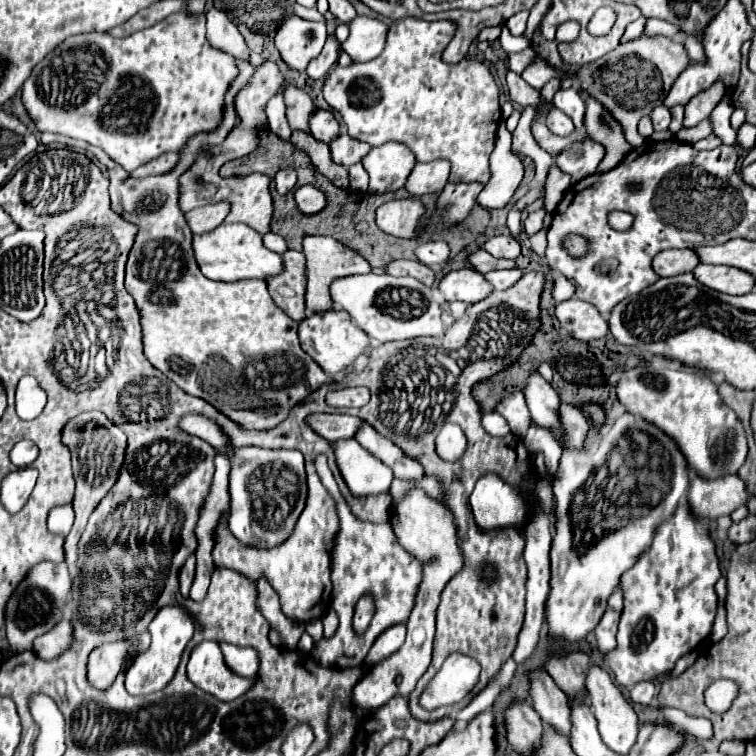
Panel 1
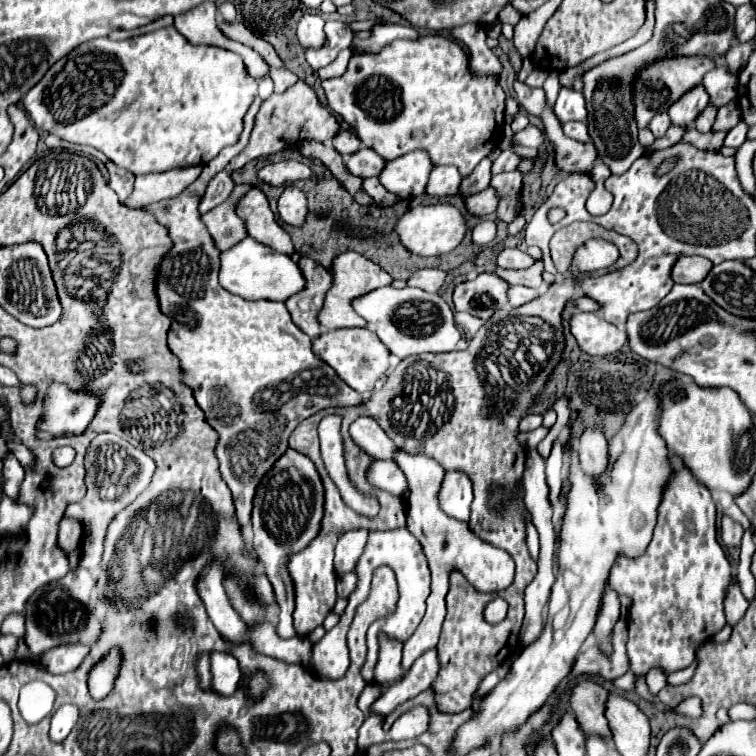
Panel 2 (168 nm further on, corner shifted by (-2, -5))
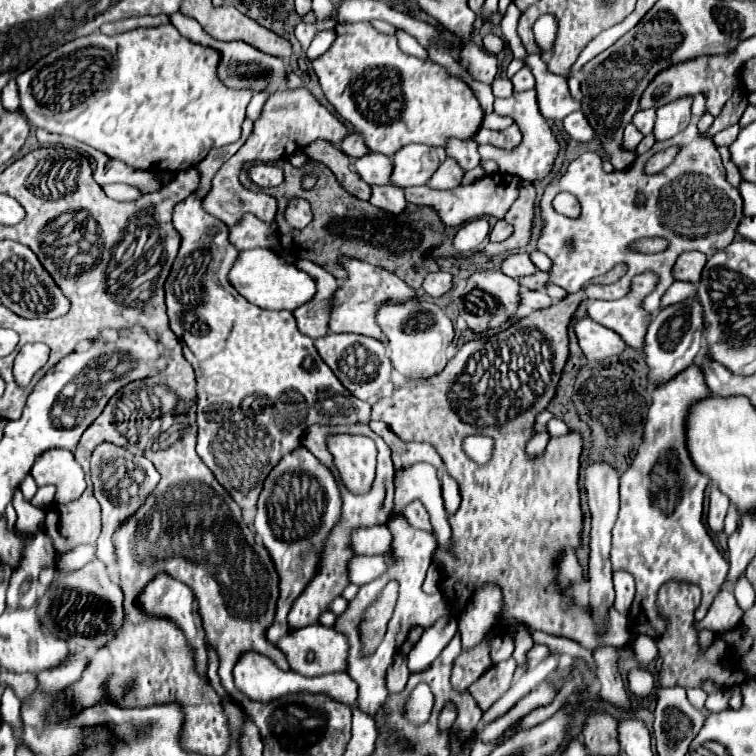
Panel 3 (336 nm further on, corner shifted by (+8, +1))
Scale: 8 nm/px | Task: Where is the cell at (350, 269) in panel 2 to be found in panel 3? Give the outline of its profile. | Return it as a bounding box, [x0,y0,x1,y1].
[330,256,416,340]

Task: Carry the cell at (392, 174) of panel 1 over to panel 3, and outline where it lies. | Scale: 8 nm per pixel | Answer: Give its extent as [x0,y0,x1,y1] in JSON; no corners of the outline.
[390,144,446,188]

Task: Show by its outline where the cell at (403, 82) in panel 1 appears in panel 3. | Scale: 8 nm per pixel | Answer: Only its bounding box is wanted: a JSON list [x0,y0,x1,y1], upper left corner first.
[312,22,484,156]

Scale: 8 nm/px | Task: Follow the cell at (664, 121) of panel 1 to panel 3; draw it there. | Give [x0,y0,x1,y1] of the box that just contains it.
[632,108,656,134]

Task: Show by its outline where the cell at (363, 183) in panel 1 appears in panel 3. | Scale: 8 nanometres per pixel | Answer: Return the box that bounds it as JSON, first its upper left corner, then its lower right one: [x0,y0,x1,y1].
[370,186,406,214]

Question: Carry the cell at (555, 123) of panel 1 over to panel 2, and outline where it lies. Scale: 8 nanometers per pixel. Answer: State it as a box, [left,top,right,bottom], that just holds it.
[564,122,590,142]

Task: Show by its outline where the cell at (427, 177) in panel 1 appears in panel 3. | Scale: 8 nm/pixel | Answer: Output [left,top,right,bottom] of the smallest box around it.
[426,160,462,190]

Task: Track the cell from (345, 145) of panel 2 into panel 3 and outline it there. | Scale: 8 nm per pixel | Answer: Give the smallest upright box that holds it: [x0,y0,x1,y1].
[340,132,368,158]

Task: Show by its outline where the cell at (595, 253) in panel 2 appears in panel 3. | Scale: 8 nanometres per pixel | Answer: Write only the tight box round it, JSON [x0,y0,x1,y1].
[538,122,744,315]

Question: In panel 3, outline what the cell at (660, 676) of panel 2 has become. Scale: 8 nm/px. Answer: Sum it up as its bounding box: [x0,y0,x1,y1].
[634,636,658,668]

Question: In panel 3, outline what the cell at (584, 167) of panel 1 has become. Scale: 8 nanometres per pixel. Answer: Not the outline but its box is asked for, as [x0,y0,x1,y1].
[512,66,534,92]

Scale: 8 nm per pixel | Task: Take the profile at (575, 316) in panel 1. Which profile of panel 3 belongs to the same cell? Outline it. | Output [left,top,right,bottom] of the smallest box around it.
[574,318,624,360]

